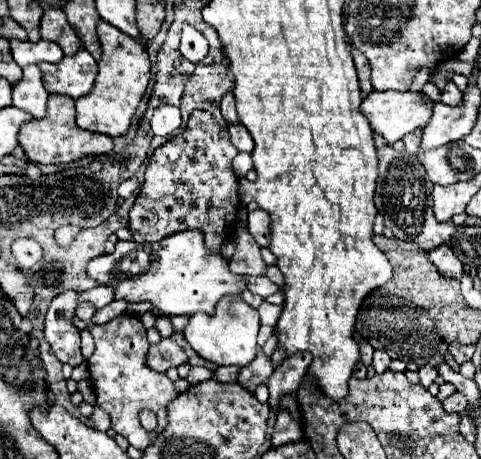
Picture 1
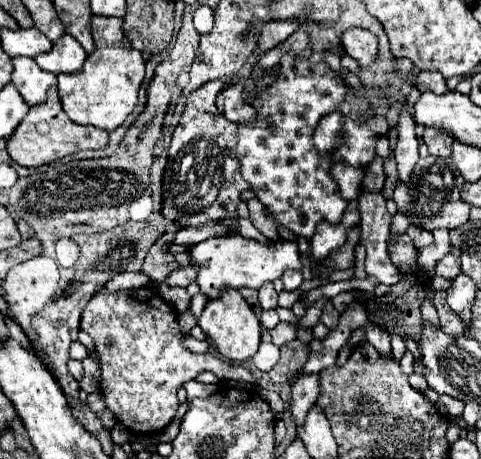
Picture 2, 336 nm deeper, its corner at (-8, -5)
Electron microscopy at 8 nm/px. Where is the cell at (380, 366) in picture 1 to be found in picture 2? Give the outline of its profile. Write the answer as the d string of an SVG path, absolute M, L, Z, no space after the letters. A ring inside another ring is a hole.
M368 323L364 331L366 331L366 341L370 341L382 355L386 355L390 349L390 335L384 329L376 327L374 323Z

